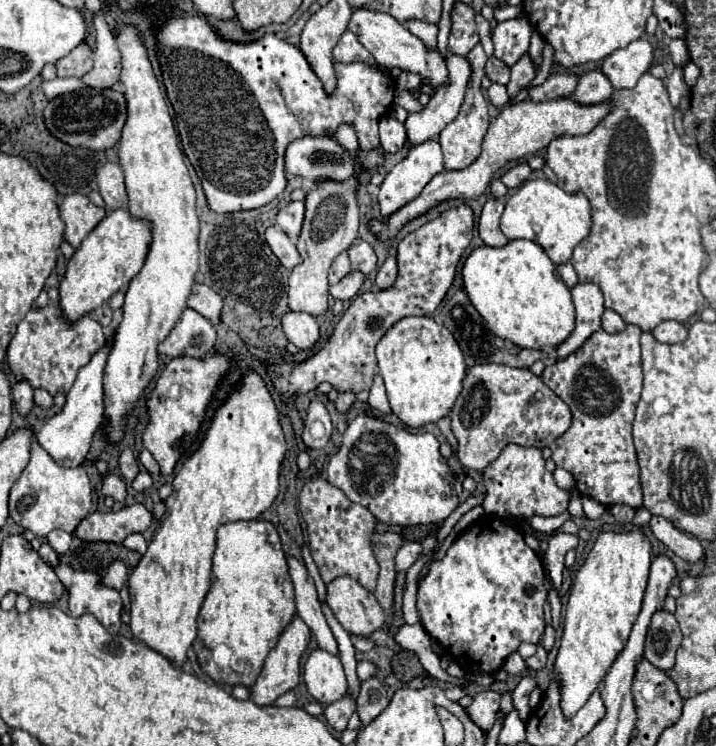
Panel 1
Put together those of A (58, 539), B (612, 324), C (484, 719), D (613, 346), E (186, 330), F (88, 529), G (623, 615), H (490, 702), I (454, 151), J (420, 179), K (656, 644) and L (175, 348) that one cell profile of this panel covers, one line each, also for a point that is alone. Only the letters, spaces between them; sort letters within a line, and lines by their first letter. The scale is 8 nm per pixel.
A
B
C H
D
E L
F
G
I
J
K

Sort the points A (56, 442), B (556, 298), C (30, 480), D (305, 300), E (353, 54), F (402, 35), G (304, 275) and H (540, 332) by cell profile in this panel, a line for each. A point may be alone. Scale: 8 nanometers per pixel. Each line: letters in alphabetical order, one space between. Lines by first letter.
A
B H
C
D G
E
F

